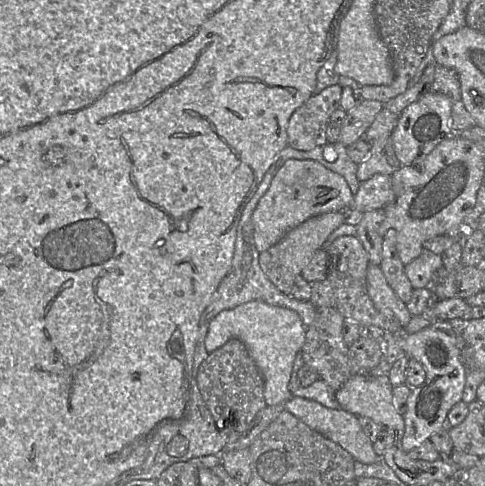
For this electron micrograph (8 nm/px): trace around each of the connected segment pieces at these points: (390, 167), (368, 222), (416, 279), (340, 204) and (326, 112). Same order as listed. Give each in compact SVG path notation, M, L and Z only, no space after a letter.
M392 137L378 139L372 143L368 157L358 164L356 176L359 182L363 182L376 174L390 176L401 166L395 155Z
M384 209L367 211L356 225L356 237L360 240L369 256L369 264L380 266L383 236L378 229L385 218Z
M423 249L418 258L404 266L404 271L413 289L428 288L443 265L442 255Z
M289 159L274 176L252 214L253 240L259 253L279 242L285 234L307 219L351 207L354 196L339 174L310 159Z
M338 84L331 85L293 112L287 127L290 147L308 151L327 143L327 123L331 114L340 109L342 89Z

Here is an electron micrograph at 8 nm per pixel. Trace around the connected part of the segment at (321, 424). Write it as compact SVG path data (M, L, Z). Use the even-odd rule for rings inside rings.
M292 396L284 403L285 410L300 419L311 429L319 432L326 438L336 442L346 451L348 451L355 461L363 464L372 464L382 459L379 457L373 448L373 443L368 436L363 432L358 417L341 408L330 409L317 401L305 399L299 396Z

